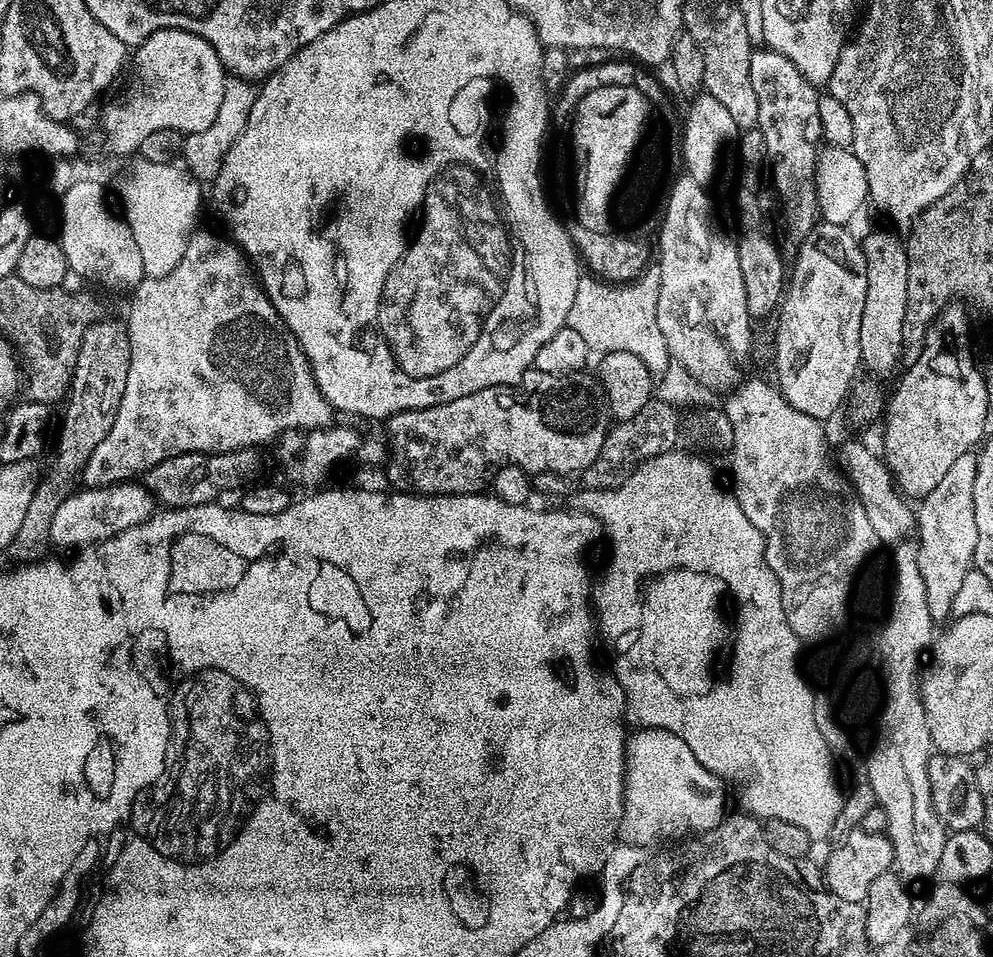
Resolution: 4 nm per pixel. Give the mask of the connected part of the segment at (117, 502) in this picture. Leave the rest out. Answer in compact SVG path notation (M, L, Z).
M119 482L103 487L84 486L72 493L66 498L66 502L62 502L62 506L58 506L58 514L54 514L54 522L50 526L50 534L52 535L52 544L68 548L71 544L75 546L94 546L101 540L108 540L111 536L116 536L126 528L132 528L136 524L150 519L157 511L158 501L152 495L152 491L145 488L140 482Z

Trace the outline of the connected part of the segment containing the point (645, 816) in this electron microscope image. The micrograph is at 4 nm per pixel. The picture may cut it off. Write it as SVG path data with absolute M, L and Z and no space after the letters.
M640 726L637 729L626 740L622 836L632 844L656 844L659 840L679 841L689 834L717 828L726 819L724 807L728 804L728 788L724 785L727 784L725 777L698 762L698 758L694 758L694 750L690 750L690 746L678 734L662 728Z

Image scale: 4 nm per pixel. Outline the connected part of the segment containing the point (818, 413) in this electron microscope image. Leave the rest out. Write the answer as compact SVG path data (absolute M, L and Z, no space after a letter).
M817 222L810 231L799 241L800 253L796 256L796 265L791 265L790 279L786 284L784 299L778 309L778 317L780 321L776 324L776 377L775 383L778 385L781 394L790 402L790 406L794 406L798 410L802 410L802 414L810 414L816 420L821 422L827 421L827 416L832 416L840 408L840 403L847 401L850 396L850 389L853 387L854 381L857 379L856 371L862 368L860 358L860 331L862 330L862 310L866 306L866 258L864 257L864 249L859 239L848 233L849 229L843 224L826 224Z

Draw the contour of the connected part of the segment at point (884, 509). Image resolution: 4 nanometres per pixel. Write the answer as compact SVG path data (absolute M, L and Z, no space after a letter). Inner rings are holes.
M854 440L845 444L840 460L842 464L843 462L846 464L847 475L851 478L860 494L860 499L866 506L866 512L876 530L877 539L881 543L884 541L896 544L911 537L917 529L917 515L913 507L908 506L909 501L897 488L892 472L889 470L884 458L877 451L875 453L868 448L864 443Z

